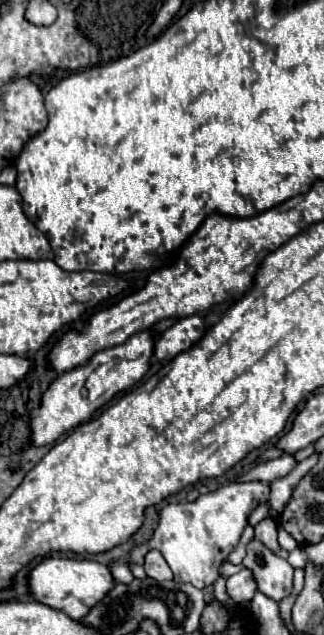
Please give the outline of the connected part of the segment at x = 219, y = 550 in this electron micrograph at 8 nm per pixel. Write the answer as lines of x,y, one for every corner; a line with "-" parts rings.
252,481
252,483
230,483
210,491
206,495
198,495
196,501
186,503
168,503
160,509
160,521
154,529
152,537
130,549
130,557
134,563
142,565
144,555
150,549
158,549
166,563
174,573
176,583
192,583
198,589
212,585
218,579
220,565
228,559
232,547
236,547
246,523
248,515
256,509
258,503
268,501
270,487
268,483

